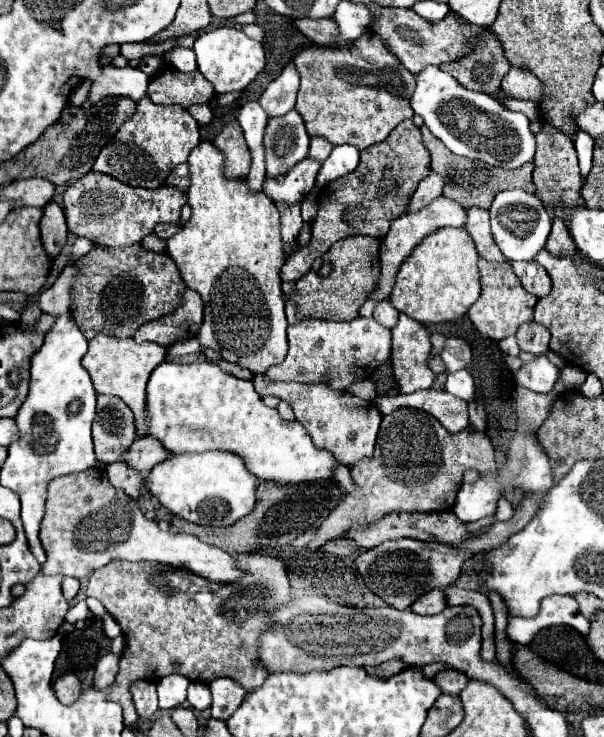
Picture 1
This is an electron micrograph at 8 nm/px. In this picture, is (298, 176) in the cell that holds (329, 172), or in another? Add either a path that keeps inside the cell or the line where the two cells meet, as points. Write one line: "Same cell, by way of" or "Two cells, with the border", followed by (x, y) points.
Two cells, with the border (316, 187), (316, 178), (319, 174), (319, 171), (321, 170), (322, 162)

